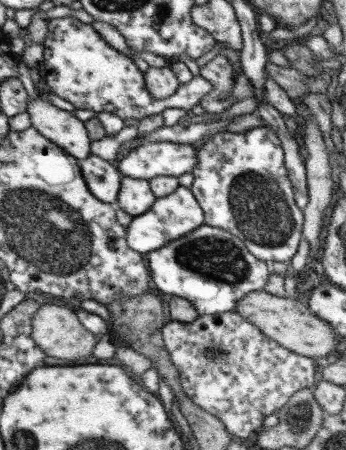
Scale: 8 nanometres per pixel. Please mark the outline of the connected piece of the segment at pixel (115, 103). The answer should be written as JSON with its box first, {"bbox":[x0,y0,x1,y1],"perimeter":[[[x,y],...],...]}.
{"bbox":[42,17,212,120],"perimeter":[[[63,17],[58,19],[48,19],[47,34],[42,42],[43,47],[43,68],[47,75],[45,83],[50,90],[59,98],[70,102],[75,109],[93,110],[95,112],[108,112],[121,119],[143,120],[152,114],[161,114],[165,108],[183,108],[189,113],[190,108],[197,106],[205,94],[212,92],[212,84],[206,78],[198,76],[192,77],[186,83],[179,83],[175,92],[165,99],[157,99],[149,96],[145,88],[143,72],[139,71],[132,59],[126,57],[117,50],[109,47],[90,24],[79,22],[75,17]]]}

